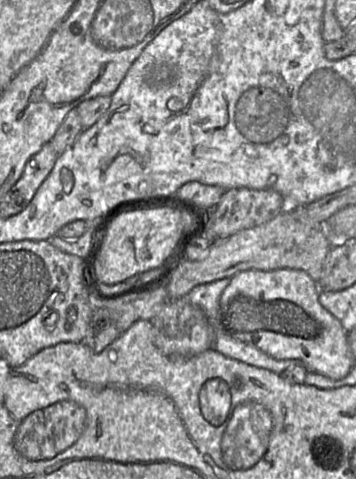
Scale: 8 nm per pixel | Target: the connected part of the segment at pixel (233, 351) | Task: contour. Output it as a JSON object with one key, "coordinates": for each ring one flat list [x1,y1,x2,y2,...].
{"coordinates":[[217,332,216,336,214,334,213,349,226,357,245,362,252,366,265,368,277,374,291,367,303,364,298,359,275,359,255,346,228,337,223,332]]}

